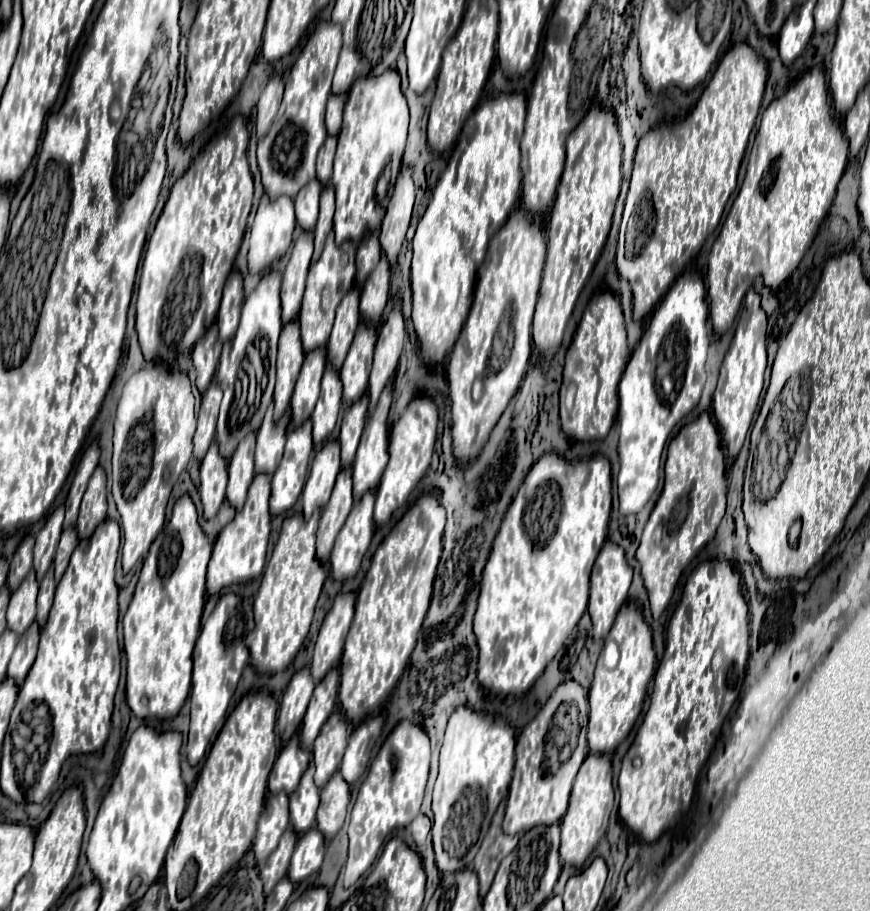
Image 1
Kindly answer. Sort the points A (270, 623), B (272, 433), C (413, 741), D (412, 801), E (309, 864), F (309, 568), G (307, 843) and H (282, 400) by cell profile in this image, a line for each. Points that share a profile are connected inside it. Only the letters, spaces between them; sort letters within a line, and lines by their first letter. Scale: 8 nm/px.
A F
B
C D
E G
H

